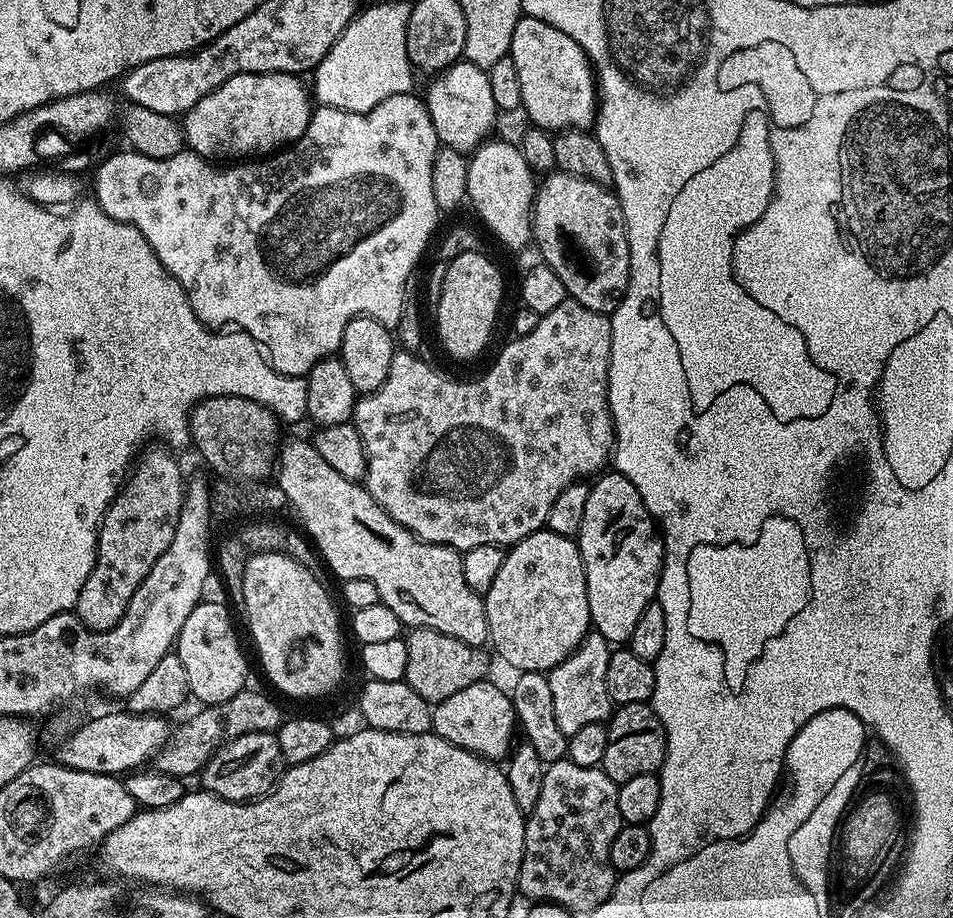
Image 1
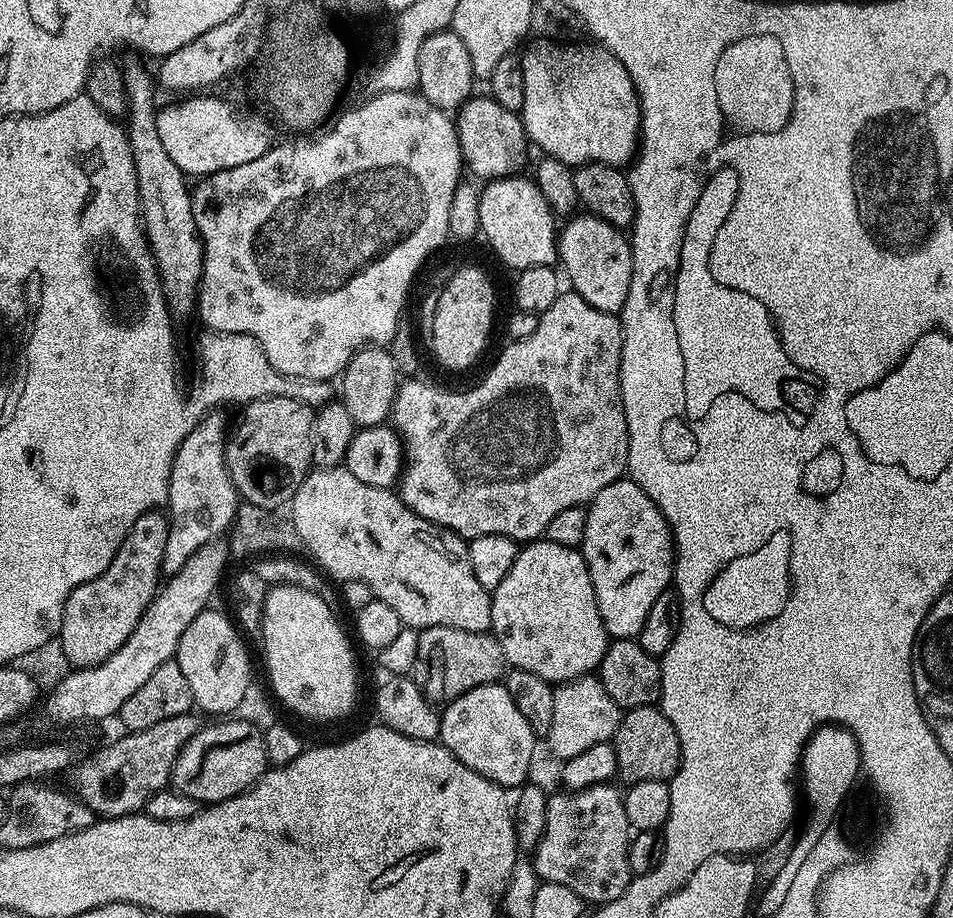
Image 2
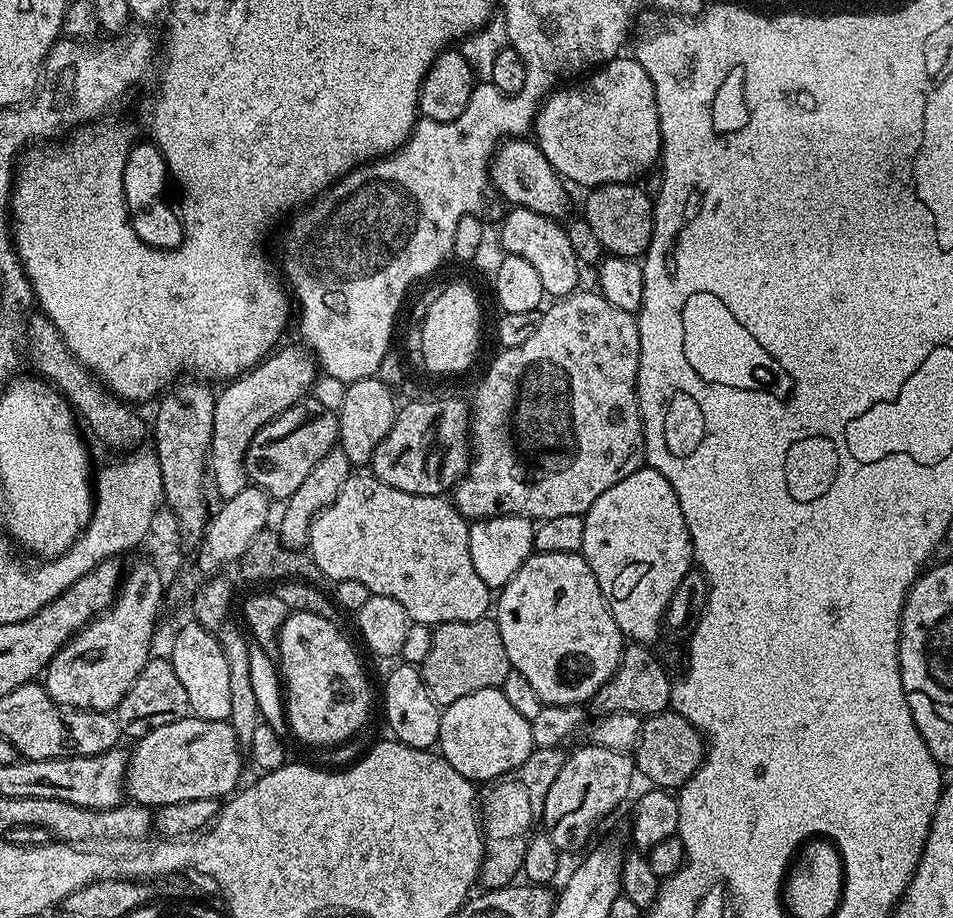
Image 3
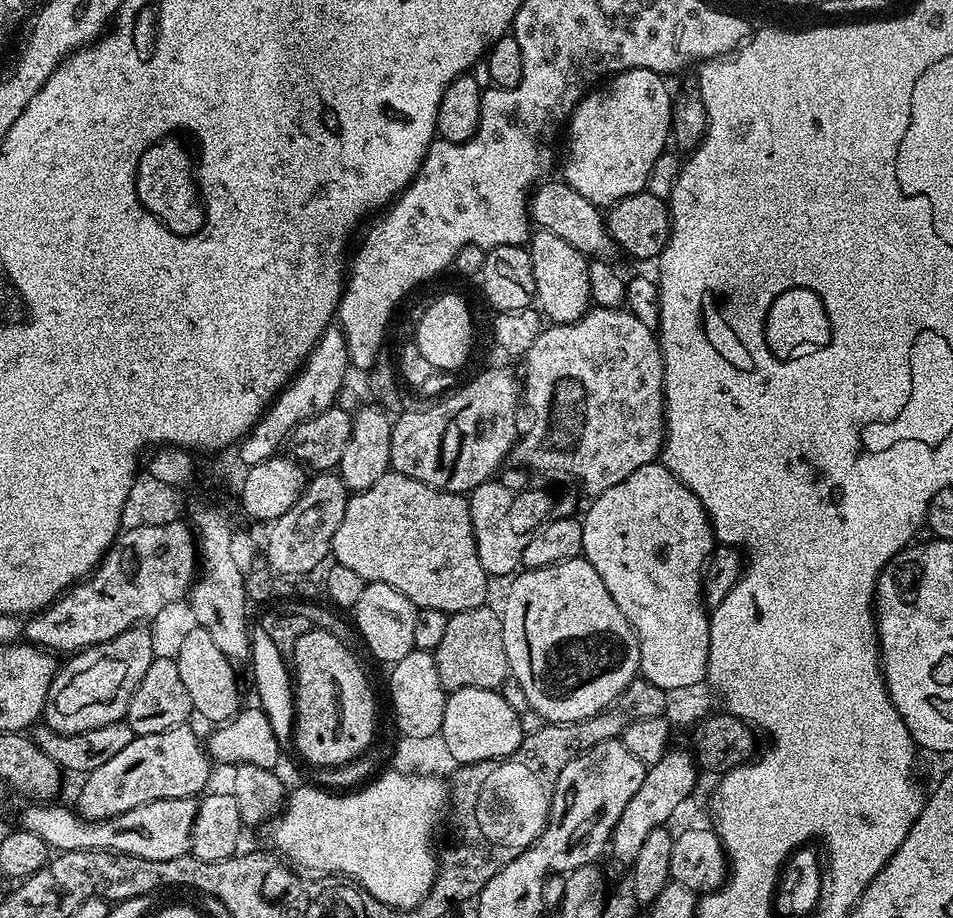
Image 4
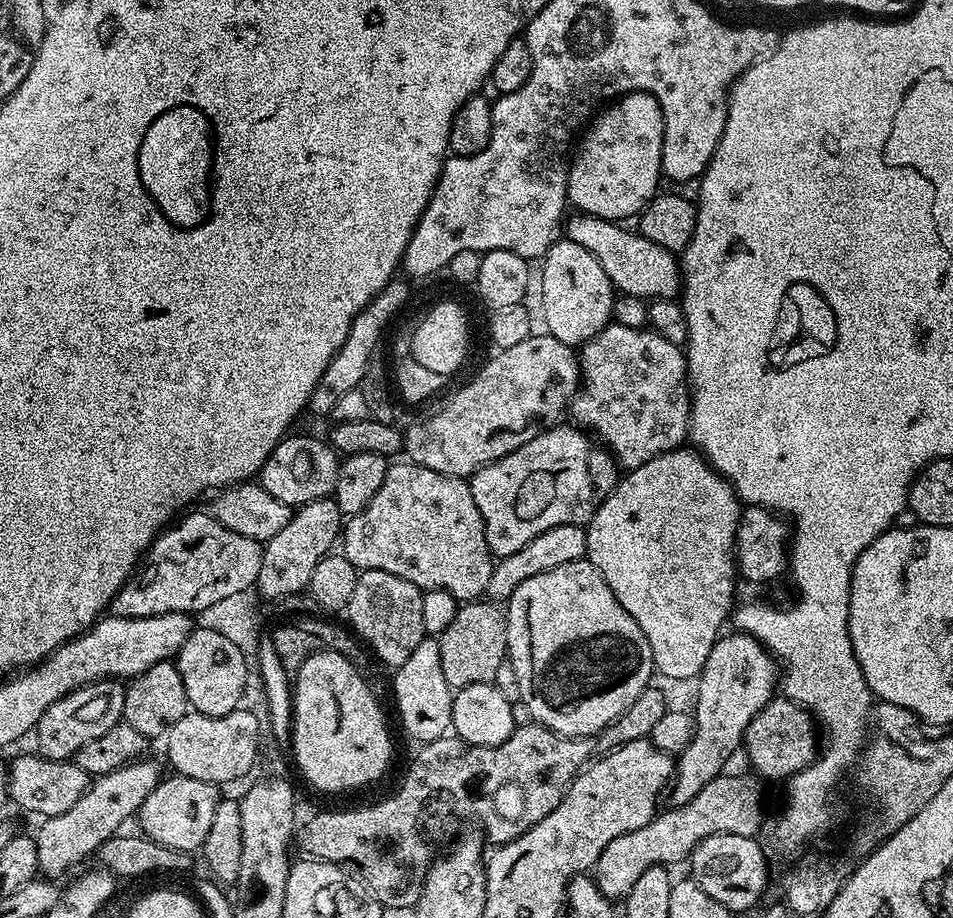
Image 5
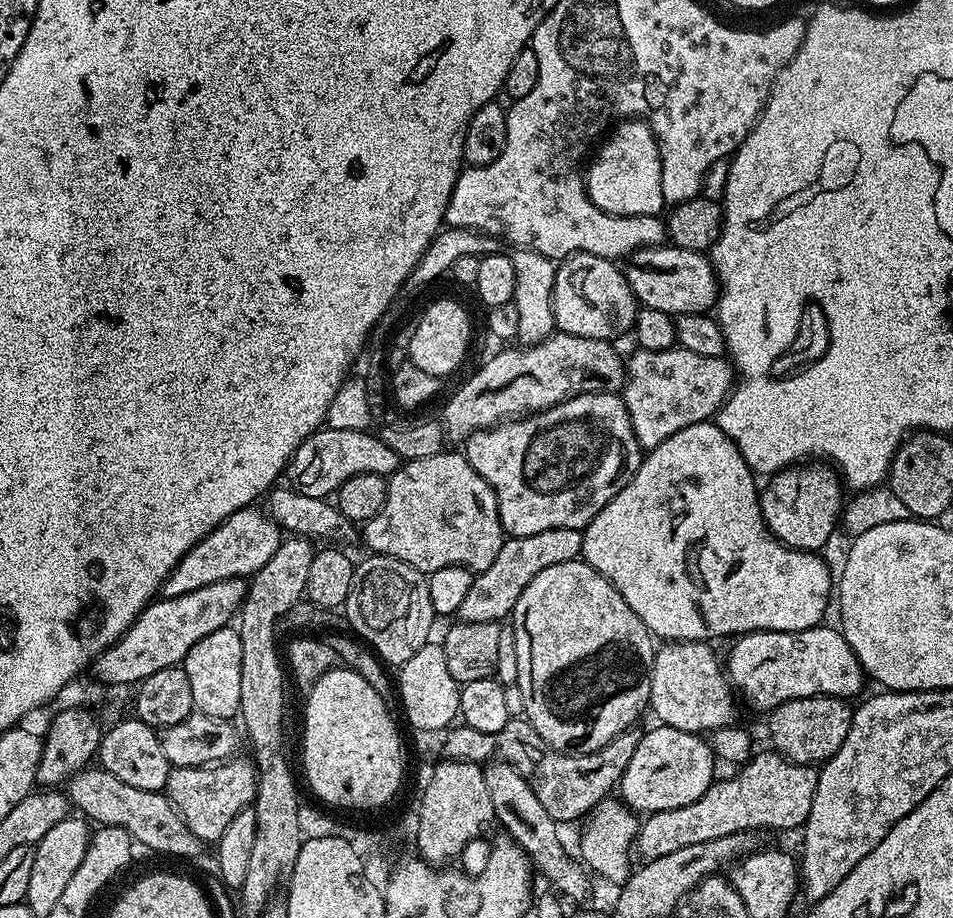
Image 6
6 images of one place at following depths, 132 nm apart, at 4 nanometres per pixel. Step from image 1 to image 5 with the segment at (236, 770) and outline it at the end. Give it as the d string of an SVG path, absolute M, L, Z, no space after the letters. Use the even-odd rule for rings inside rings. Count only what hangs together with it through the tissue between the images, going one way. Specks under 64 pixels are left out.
M137 759L135 762L121 765L120 768L114 770L105 776L97 776L89 783L88 789L82 794L82 798L78 798L78 802L74 802L74 806L70 806L70 810L66 810L66 814L58 814L57 816L47 817L43 821L44 824L40 829L34 832L36 845L38 846L38 862L40 863L40 872L44 874L52 874L48 872L64 872L67 868L72 867L83 856L99 853L100 847L107 842L110 837L117 835L121 831L120 828L128 819L135 817L139 813L142 802L146 802L146 798L156 787L160 785L162 773L160 768L152 760Z

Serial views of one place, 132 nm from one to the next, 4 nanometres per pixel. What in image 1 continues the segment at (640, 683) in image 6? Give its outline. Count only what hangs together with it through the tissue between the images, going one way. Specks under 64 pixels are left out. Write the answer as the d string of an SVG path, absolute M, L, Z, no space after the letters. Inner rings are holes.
M541 530L530 534L524 540L511 545L504 553L502 570L498 570L498 575L494 577L494 583L490 585L490 590L483 593L484 609L486 610L486 622L488 623L488 638L491 647L496 647L496 652L509 664L510 667L516 668L517 673L522 672L543 672L548 673L551 668L558 666L576 647L584 641L592 628L592 619L590 618L590 602L586 598L586 574L584 573L584 563L580 557L580 545L571 536L554 534L547 530Z

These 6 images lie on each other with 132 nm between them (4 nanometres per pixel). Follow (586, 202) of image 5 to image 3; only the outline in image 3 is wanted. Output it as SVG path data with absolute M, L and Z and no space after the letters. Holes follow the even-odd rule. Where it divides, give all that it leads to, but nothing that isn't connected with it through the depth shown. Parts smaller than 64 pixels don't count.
M621 54L595 69L583 82L573 84L573 88L557 87L549 95L540 105L534 125L534 139L542 154L565 181L585 184L588 190L598 184L627 184L661 159L654 82L635 58Z

